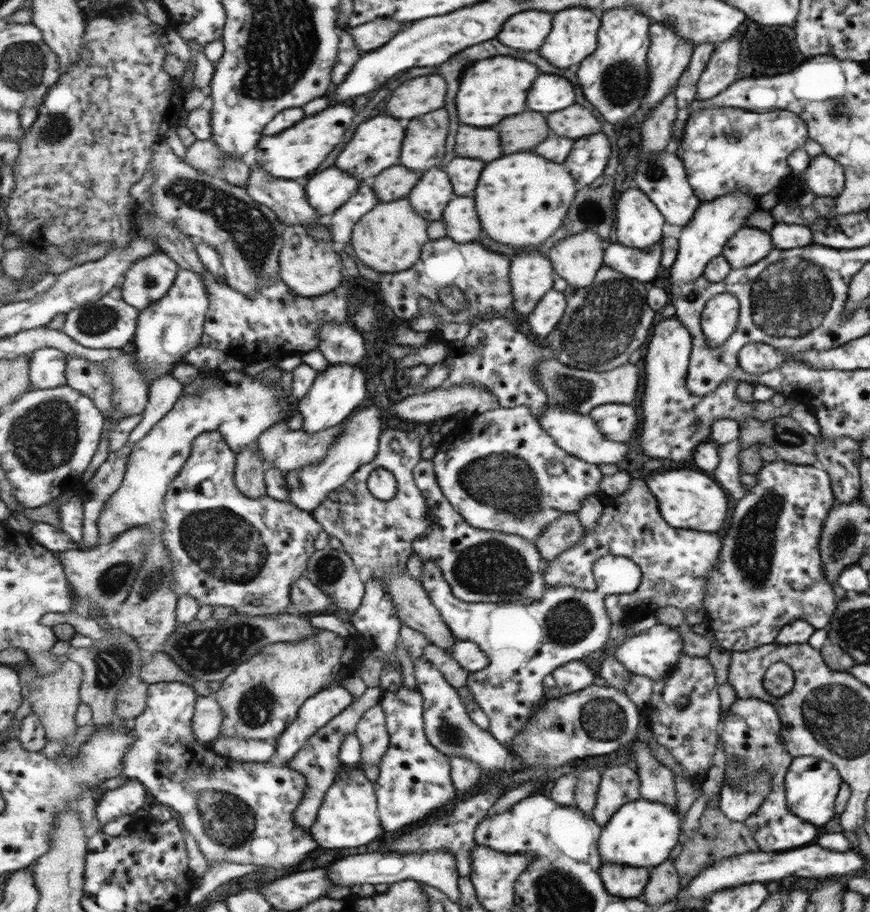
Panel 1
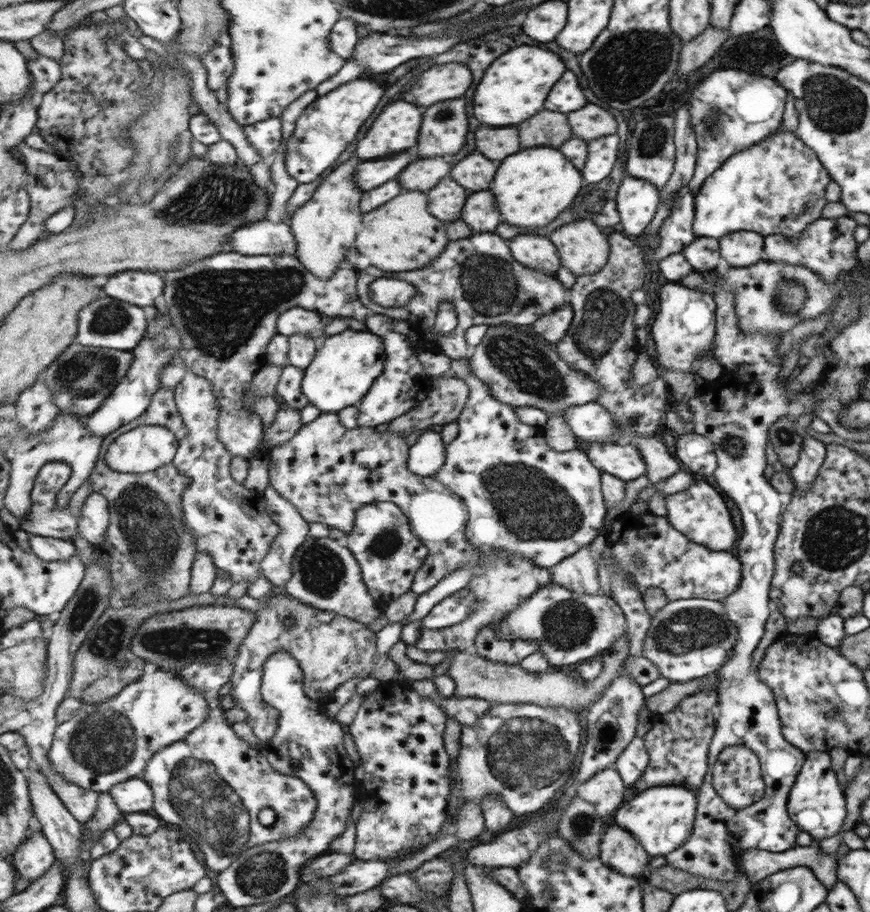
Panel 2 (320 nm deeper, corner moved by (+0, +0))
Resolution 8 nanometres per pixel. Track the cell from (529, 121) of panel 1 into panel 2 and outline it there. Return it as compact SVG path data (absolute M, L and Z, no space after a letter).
M547 110L523 122L519 130L523 136L523 148L533 148L533 146L559 148L565 140L571 138L567 118L559 112L547 112Z

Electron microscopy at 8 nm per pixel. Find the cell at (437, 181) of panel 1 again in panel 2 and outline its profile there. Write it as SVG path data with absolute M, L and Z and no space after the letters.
M447 176L429 192L430 211L441 221L451 222L462 218L467 204L467 189Z

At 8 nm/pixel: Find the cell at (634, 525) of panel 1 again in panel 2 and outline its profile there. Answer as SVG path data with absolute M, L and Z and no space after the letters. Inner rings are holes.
M623 511L618 515L616 521L606 528L605 536L608 540L608 547L612 559L616 562L616 569L627 573L635 583L640 596L645 589L658 587L665 594L667 602L677 600L703 599L722 601L726 599L741 582L741 562L737 556L731 552L715 551L705 548L701 544L695 544L688 537L675 529L666 517L655 516L649 512L631 512ZM634 556L642 560L642 566L634 561Z

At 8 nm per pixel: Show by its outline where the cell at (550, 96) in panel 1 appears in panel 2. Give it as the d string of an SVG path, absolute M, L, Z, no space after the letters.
M567 70L567 72L563 72L563 80L559 80L559 84L555 84L555 88L551 88L551 100L547 100L545 110L567 114L585 104L587 102L585 102L585 96L581 94L577 78L573 76L573 72Z

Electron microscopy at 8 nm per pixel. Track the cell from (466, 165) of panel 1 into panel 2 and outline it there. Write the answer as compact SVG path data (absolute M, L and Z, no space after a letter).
M471 154L465 160L461 160L457 164L457 168L453 168L449 174L451 178L462 184L467 190L487 190L497 174L497 164L493 160L489 160L483 154Z

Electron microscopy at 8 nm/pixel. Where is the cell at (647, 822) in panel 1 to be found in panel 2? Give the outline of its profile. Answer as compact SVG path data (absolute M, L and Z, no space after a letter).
M681 785L652 786L638 792L614 812L614 825L626 829L651 856L669 855L692 834L696 792Z

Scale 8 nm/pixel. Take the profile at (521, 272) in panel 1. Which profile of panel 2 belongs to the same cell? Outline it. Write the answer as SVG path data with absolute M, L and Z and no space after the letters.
M525 234L509 240L513 256L525 266L555 276L561 265L561 258L554 243L551 244L545 236Z

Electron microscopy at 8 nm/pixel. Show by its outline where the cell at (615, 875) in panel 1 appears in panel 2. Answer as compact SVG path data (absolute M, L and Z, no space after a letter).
M609 826L599 842L599 861L614 872L637 879L637 874L645 868L647 856L626 829Z

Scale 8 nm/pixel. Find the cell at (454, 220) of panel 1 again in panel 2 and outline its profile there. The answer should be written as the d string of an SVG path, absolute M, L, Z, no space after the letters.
M491 192L473 194L463 209L462 219L475 233L495 232L495 228L501 224L501 212L495 196Z

